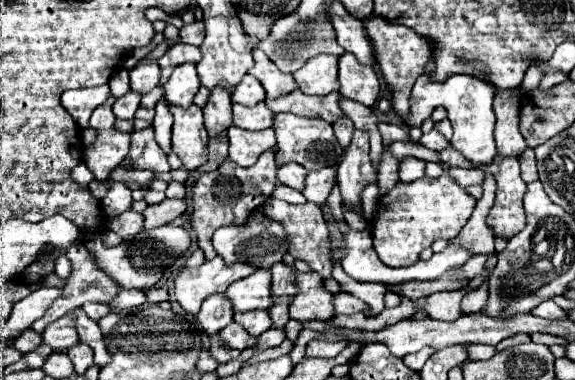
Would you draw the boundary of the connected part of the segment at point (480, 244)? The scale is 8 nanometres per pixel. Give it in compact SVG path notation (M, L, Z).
M485 175L483 191L485 193L477 201L475 211L471 215L471 221L461 229L461 233L455 239L459 245L465 245L465 249L471 251L471 257L495 253L493 233L487 229L487 223L485 223L485 215L489 213L489 209L493 205L493 199L495 199L495 179L491 175Z

